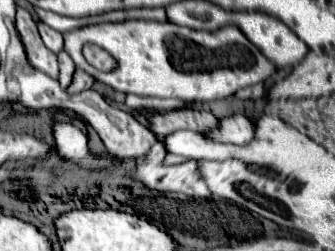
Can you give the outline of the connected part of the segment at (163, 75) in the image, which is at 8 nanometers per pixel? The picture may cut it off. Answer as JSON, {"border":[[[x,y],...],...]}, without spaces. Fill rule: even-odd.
{"border":[[[168,20],[106,22],[66,32],[64,50],[80,70],[118,92],[154,98],[178,98],[188,104],[222,100],[240,88],[268,80],[276,72],[276,66],[244,36],[238,26],[224,26],[214,32],[206,32],[176,26]],[[84,44],[96,44],[110,52],[118,60],[118,68],[114,72],[100,72],[90,66],[82,56]]]}

